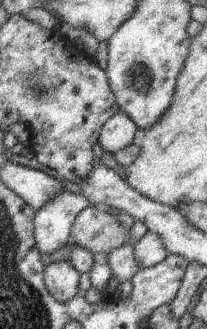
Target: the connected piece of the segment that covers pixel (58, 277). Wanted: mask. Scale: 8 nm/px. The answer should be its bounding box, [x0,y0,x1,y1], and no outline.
[42,262,82,303]

